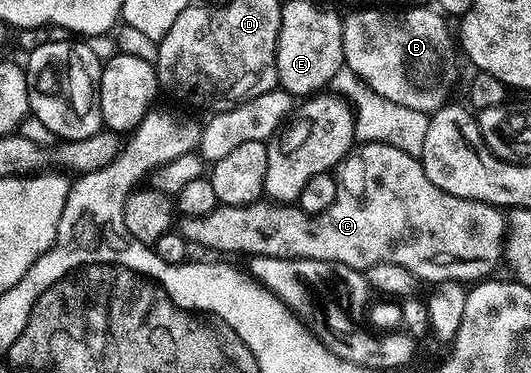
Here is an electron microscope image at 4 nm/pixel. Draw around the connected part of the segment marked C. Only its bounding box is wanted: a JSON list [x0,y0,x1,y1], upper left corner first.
[179,143,507,285]

